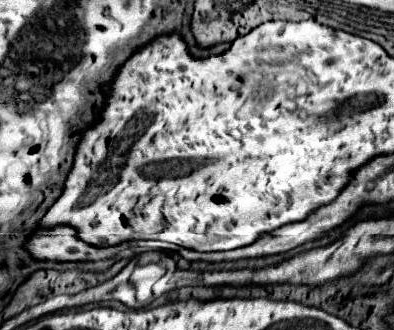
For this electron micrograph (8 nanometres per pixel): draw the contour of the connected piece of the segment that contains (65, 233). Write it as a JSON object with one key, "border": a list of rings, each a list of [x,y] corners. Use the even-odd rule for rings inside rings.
{"border":[[[68,226],[38,232],[24,244],[24,250],[40,262],[92,262],[114,256],[110,248],[92,248],[90,244],[80,242],[76,232]]]}

